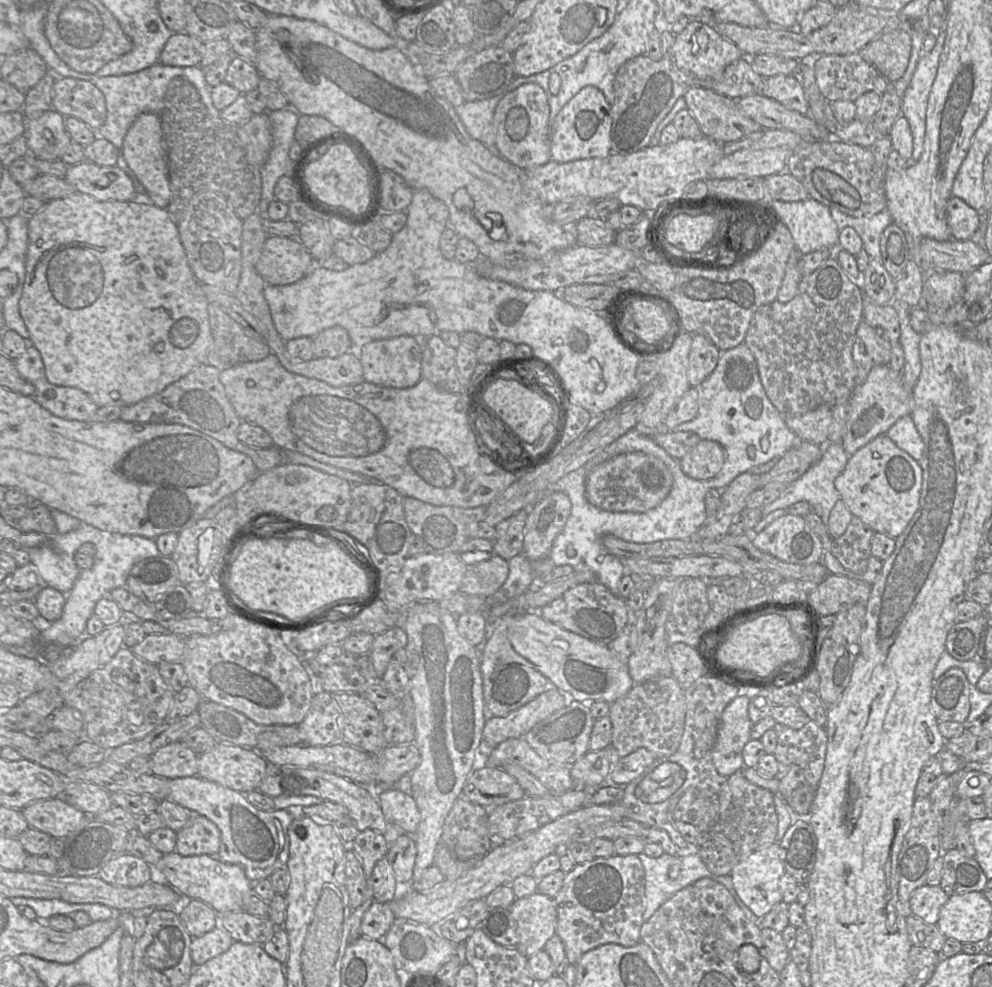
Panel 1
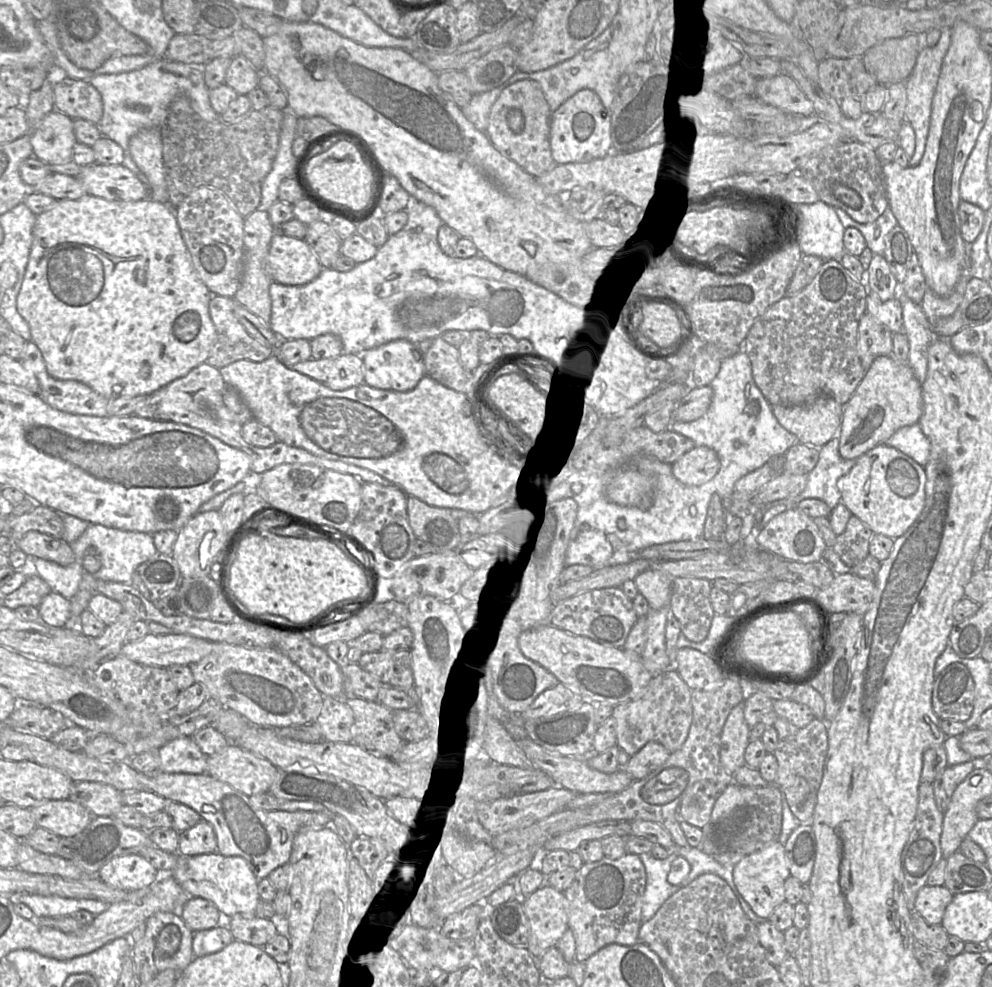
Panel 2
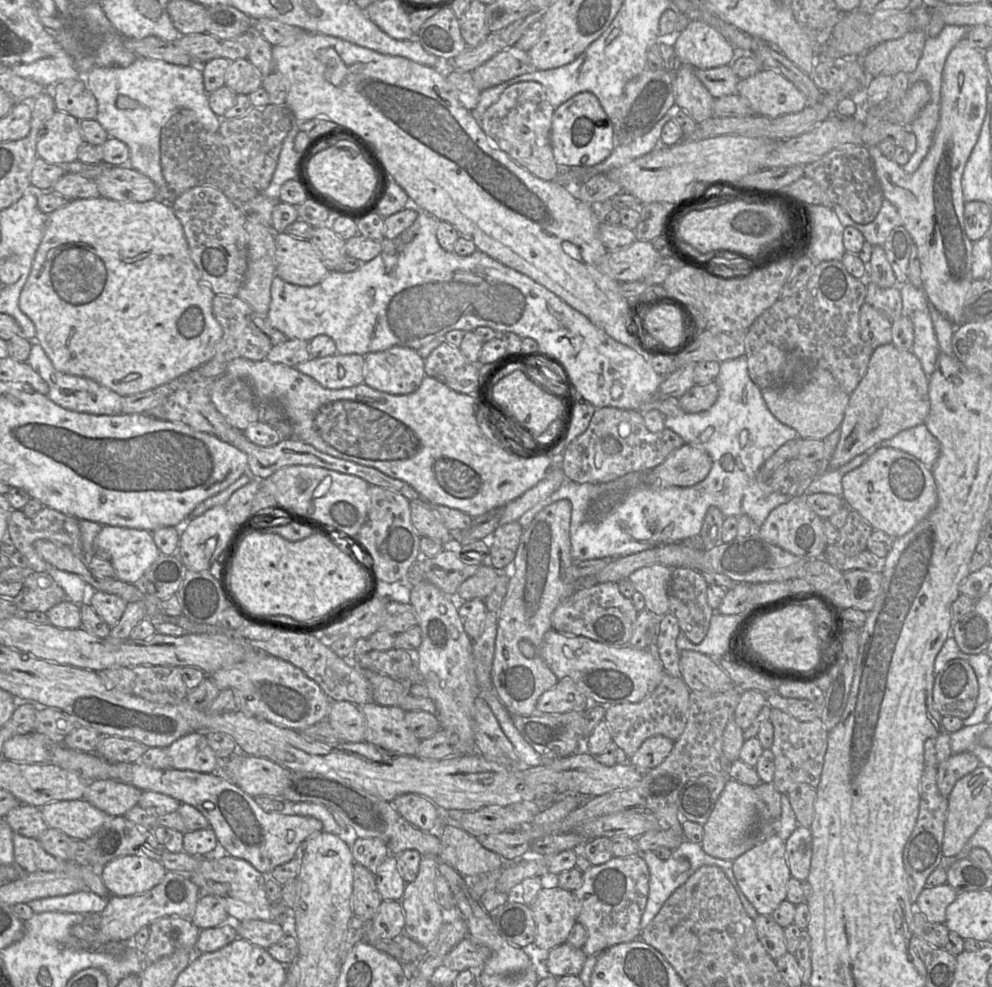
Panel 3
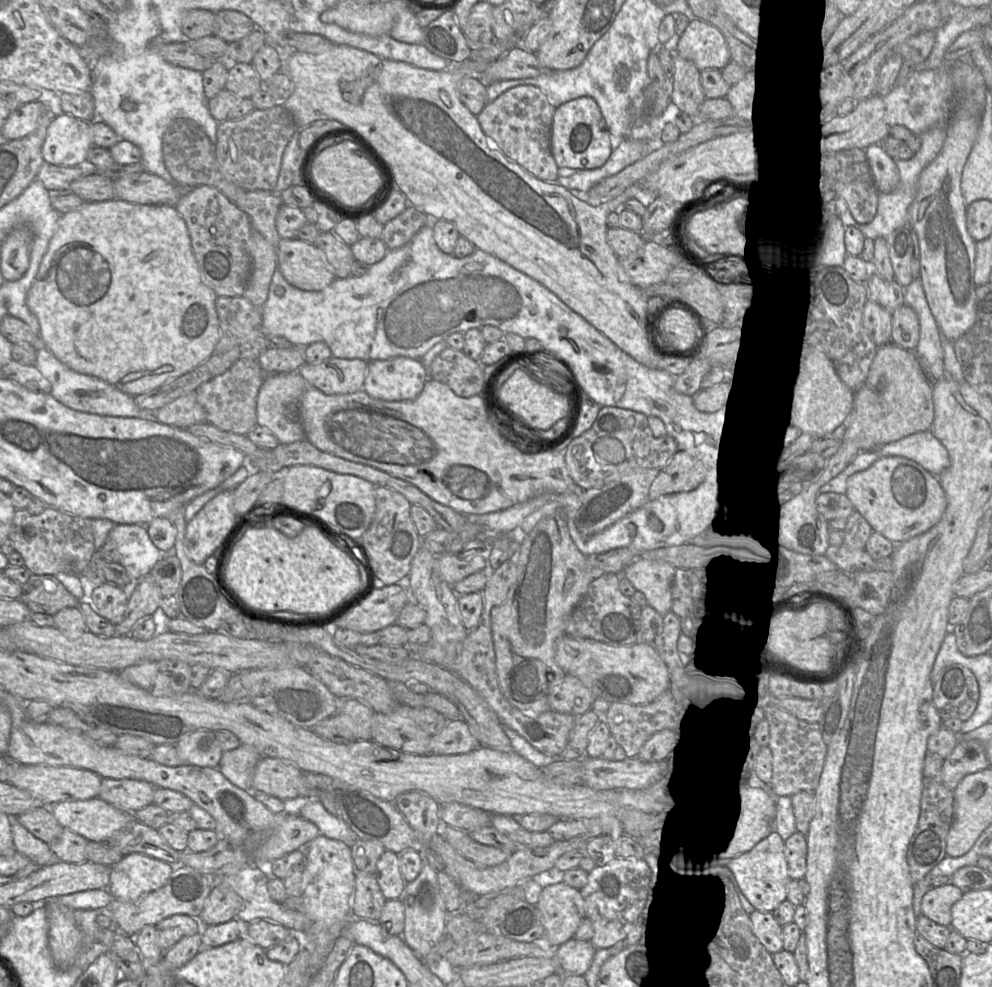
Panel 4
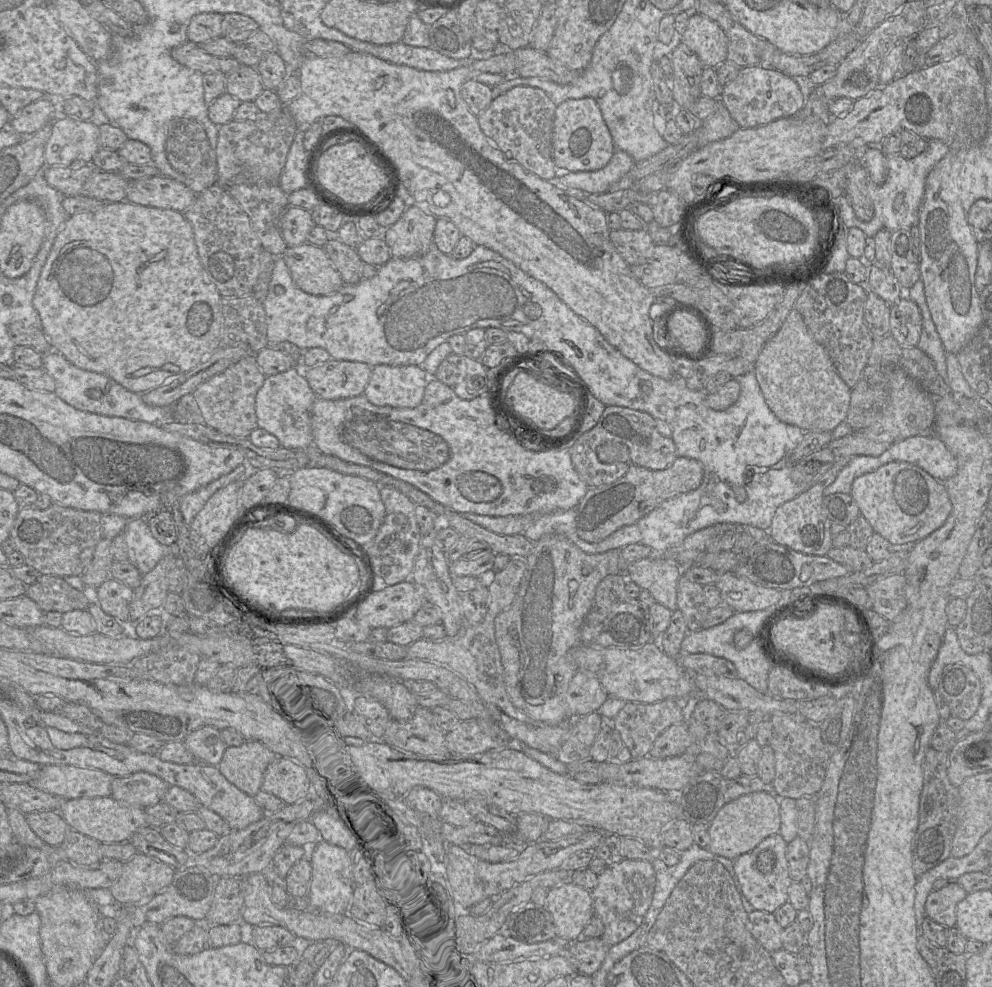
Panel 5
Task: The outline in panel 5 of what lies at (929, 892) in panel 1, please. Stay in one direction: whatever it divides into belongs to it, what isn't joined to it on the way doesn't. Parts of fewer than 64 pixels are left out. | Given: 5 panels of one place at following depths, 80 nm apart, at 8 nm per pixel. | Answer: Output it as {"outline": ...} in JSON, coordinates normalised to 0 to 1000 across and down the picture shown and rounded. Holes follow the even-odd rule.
{"outline":[[[958,893],[935,906],[932,913],[933,928],[956,940],[963,939],[964,918],[974,907],[974,902],[965,893]]]}

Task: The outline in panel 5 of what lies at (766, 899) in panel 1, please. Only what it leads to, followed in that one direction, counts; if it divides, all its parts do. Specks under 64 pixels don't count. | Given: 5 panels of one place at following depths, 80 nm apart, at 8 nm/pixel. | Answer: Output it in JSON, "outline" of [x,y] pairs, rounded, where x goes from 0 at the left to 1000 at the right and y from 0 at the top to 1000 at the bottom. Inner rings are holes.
{"outline":[[[785,844],[779,845],[739,872],[746,903],[761,922],[779,925],[794,913],[794,899],[798,892],[794,883],[792,858],[793,854],[788,847]]]}

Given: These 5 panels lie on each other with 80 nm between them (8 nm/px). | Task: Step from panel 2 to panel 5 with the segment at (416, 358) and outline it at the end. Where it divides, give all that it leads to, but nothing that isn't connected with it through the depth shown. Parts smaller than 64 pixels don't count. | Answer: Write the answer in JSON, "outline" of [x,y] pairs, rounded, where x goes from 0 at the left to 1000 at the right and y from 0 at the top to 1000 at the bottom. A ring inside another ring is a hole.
{"outline":[[[424,371],[375,372],[375,378],[366,400],[379,411],[397,413],[420,412],[427,402],[430,389],[434,385]]]}

